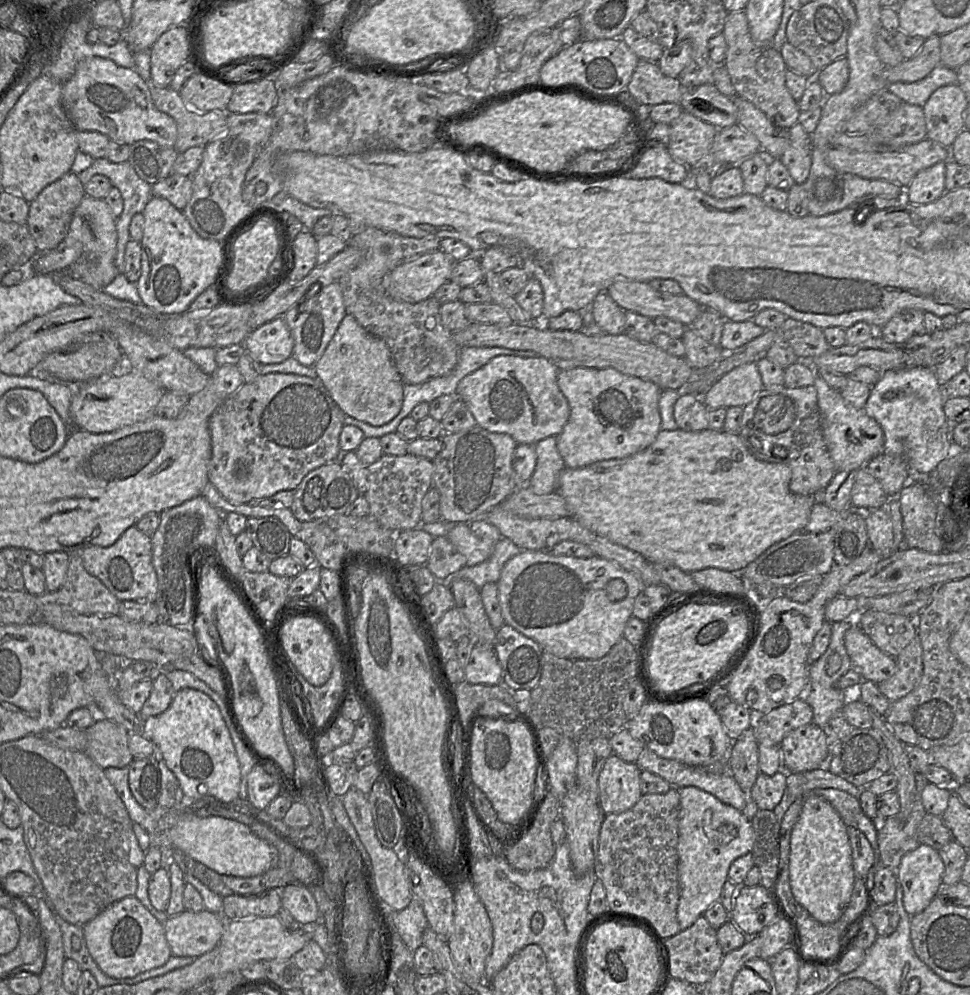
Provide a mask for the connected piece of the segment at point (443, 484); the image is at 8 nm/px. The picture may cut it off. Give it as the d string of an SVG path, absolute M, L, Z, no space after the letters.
M480 426L452 434L443 434L443 449L433 460L433 487L440 493L440 511L442 520L448 523L470 523L481 519L496 506L500 506L518 487L512 467L512 458L516 446L515 440L502 433L494 433Z

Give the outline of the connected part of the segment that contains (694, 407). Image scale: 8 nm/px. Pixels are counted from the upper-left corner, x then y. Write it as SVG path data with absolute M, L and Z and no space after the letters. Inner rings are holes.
M681 392L674 404L673 416L678 429L699 432L709 429L708 411L709 409L703 403L701 395Z

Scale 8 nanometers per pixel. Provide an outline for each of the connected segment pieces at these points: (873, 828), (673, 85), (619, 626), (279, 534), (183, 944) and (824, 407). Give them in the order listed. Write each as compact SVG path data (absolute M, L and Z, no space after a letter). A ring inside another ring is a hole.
M815 789L809 794L825 798L838 812L847 827L861 831L869 840L874 851L876 869L881 865L880 852L877 843L878 821L869 818L862 810L859 798L838 789Z
M639 59L627 91L637 103L654 106L667 102L679 104L684 87L678 77L665 75L657 63Z
M521 550L519 554L511 558L504 565L497 585L499 602L505 624L512 626L523 635L535 640L541 646L543 651L548 651L549 653L554 654L557 657L567 659L601 659L606 654L608 654L611 648L623 637L626 624L633 616L635 601L639 594L644 591L643 582L638 578L638 576L630 571L623 569L619 564L613 561L596 555L590 558L578 558L561 554L553 554L551 551L541 550ZM612 579L621 579L627 585L627 595L620 601L611 601L607 597L606 586Z
M277 517L247 518L245 531L270 560L289 555L292 535Z
M184 909L169 916L164 931L171 953L174 956L197 958L218 945L225 928L221 913L203 909L193 912Z
M816 376L813 386L817 390L822 433L835 473L856 471L884 452L884 434L876 420L863 409L856 409L846 402L840 392L831 388L820 376Z

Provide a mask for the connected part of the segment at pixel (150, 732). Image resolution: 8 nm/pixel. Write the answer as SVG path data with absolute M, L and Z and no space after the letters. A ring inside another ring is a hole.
M183 688L176 691L171 704L164 712L143 718L141 735L151 740L156 752L161 753L163 760L179 780L184 795L194 800L211 796L223 802L231 802L238 798L241 771L233 740L218 705L204 692L193 688ZM200 784L207 786L206 794L201 794L198 791Z

